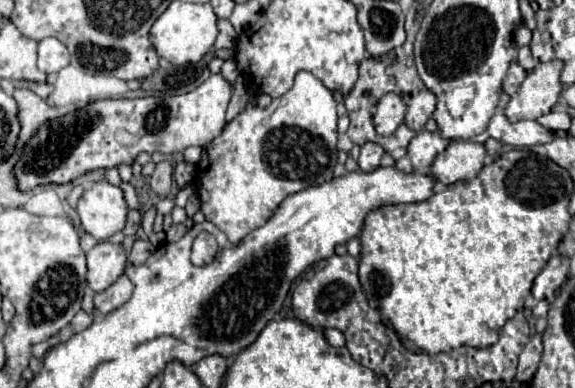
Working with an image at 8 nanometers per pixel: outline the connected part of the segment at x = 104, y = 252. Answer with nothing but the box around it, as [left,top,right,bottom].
[88,242,126,292]

